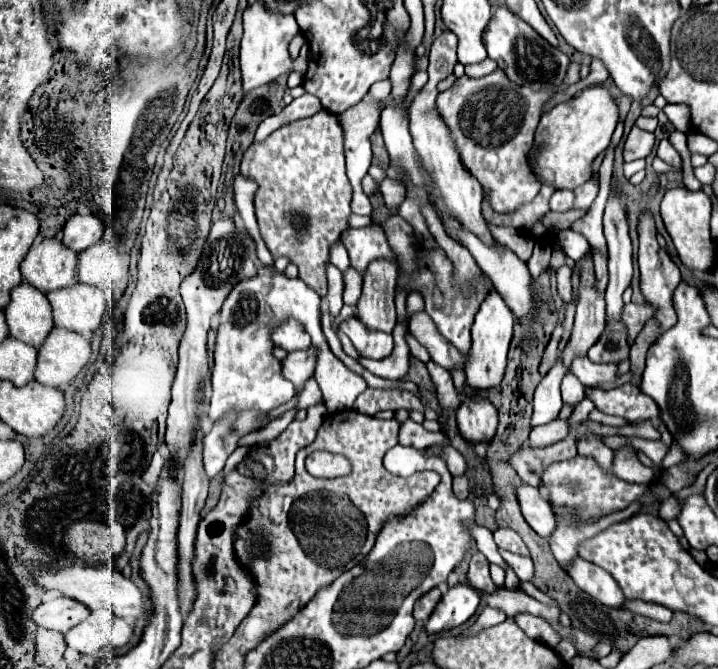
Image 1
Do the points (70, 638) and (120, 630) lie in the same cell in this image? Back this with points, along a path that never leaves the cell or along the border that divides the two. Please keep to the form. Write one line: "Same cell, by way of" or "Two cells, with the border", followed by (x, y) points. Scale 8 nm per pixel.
Same cell, by way of (109, 636)

